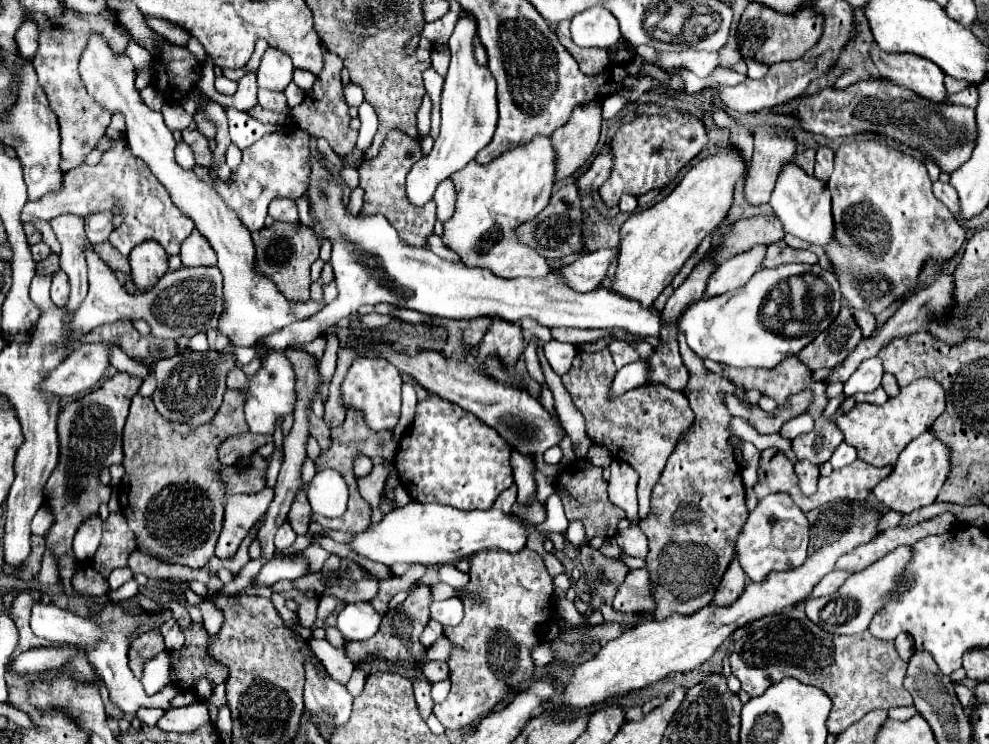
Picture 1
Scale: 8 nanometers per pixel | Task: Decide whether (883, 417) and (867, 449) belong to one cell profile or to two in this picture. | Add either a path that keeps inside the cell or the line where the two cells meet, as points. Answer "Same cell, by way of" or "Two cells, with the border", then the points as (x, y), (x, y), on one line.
Same cell, by way of (880, 432)

